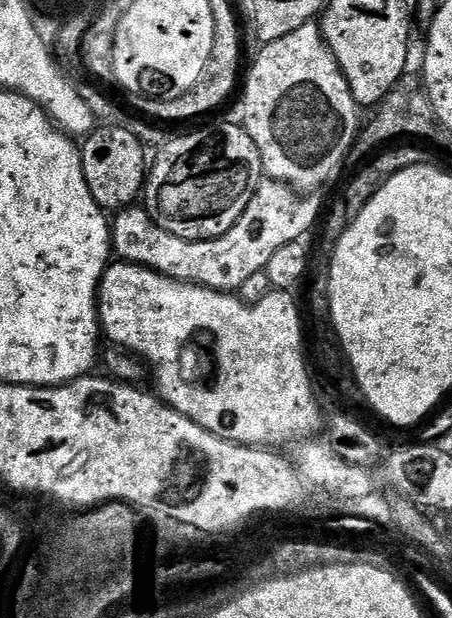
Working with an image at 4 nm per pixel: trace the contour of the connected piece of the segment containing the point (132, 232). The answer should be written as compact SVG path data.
M263 181L235 226L220 237L203 242L189 242L166 232L154 223L145 208L127 208L113 219L112 250L119 259L167 274L177 282L238 292L244 280L264 270L284 244L292 244L292 240L311 233L309 230L318 222L318 202L314 198L317 197L303 196L286 182Z

